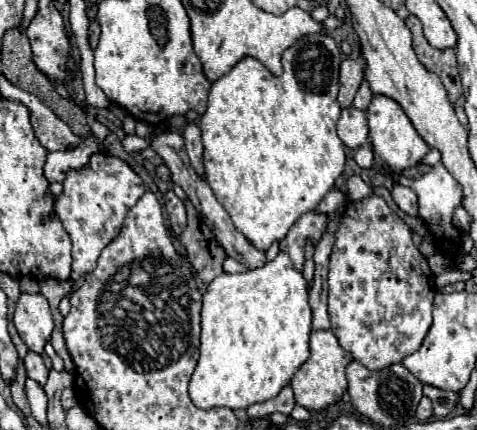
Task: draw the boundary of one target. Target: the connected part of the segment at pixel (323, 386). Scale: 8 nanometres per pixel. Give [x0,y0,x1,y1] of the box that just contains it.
[290,331,352,411]

